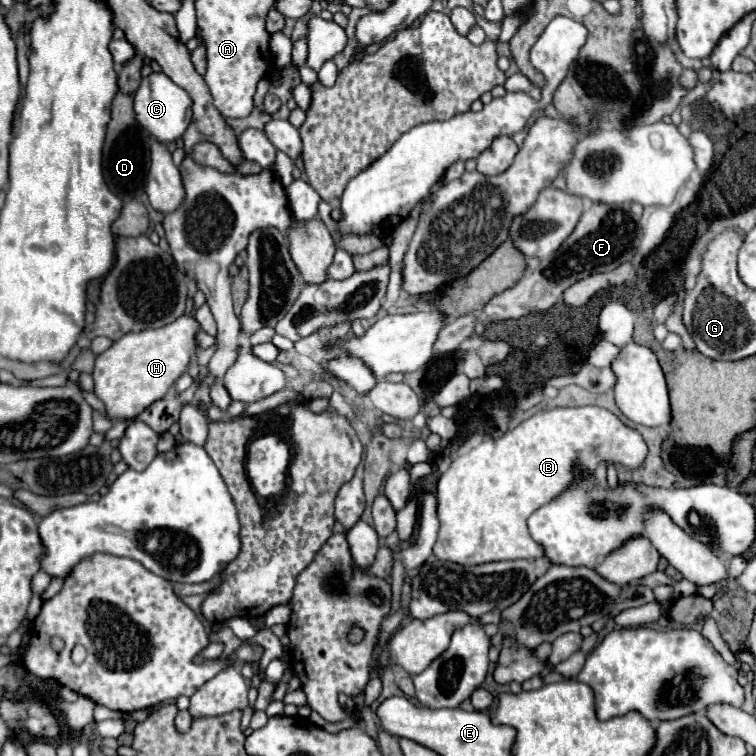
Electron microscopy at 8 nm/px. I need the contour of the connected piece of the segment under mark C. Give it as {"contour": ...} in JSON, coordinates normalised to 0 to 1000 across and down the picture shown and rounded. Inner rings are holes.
{"contour":[[[201,97],[196,102],[188,104],[180,128],[177,128],[177,147],[180,147],[180,160],[212,189],[225,189],[233,187],[243,179],[251,157],[249,157],[249,144],[254,139],[254,131],[249,128],[249,123],[235,115],[228,104],[222,104],[222,99],[217,97]]]}

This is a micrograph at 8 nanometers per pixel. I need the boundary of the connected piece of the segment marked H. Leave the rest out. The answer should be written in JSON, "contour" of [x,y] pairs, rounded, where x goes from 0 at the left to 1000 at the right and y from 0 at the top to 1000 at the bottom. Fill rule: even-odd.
{"contour":[[[241,417],[217,433],[169,440],[132,467],[124,480],[122,501],[124,522],[138,533],[140,549],[146,554],[180,554],[204,530],[214,528],[259,470],[262,459],[257,446],[262,438],[262,425],[251,417]]]}

